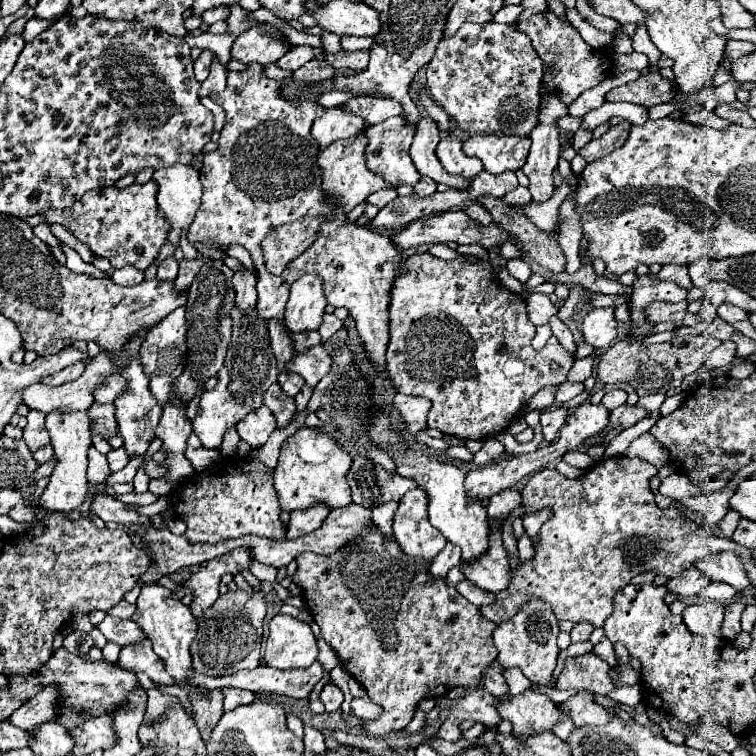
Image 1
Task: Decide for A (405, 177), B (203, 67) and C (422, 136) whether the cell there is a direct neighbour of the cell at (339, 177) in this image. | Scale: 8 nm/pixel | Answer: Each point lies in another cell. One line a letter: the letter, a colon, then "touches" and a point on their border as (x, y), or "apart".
A: touches (367, 163)
B: apart
C: apart

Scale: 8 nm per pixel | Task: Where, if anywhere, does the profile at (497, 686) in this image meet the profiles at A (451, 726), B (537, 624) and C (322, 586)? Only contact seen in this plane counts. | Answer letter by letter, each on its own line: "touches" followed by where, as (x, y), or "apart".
A: touches (487, 691)
B: touches (500, 664)
C: touches (485, 669)

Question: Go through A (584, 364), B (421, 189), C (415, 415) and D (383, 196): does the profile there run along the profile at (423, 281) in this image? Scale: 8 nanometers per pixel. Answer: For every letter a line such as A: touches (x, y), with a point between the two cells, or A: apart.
A: touches (569, 370)
B: apart
C: touches (420, 396)
D: apart

